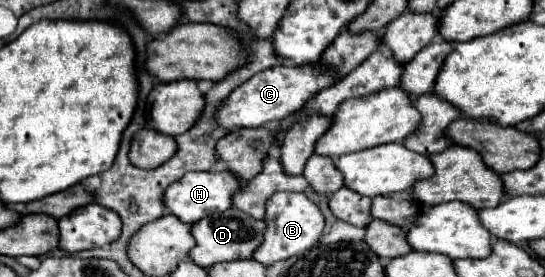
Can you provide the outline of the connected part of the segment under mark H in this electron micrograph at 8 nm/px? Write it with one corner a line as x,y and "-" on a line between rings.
222,170
222,172
190,172
166,188
162,202
164,202
166,210
170,214
174,214
178,220
182,220
186,224
194,224
194,222
198,222
210,214
228,210
230,202
232,202
232,194
238,192
240,188
242,188
242,182
234,180
234,176
228,170

